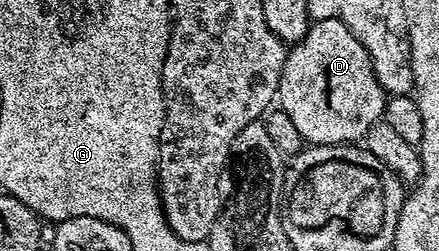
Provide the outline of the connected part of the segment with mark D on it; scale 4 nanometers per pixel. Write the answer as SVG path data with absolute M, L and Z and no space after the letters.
M317 19L312 22L302 41L287 52L277 103L285 113L289 113L293 125L297 125L297 133L301 133L304 144L338 147L366 140L372 125L382 120L388 98L387 92L377 81L377 73L373 73L373 61L365 45L361 45L361 41L357 41L357 37L353 37L353 33L341 21Z

